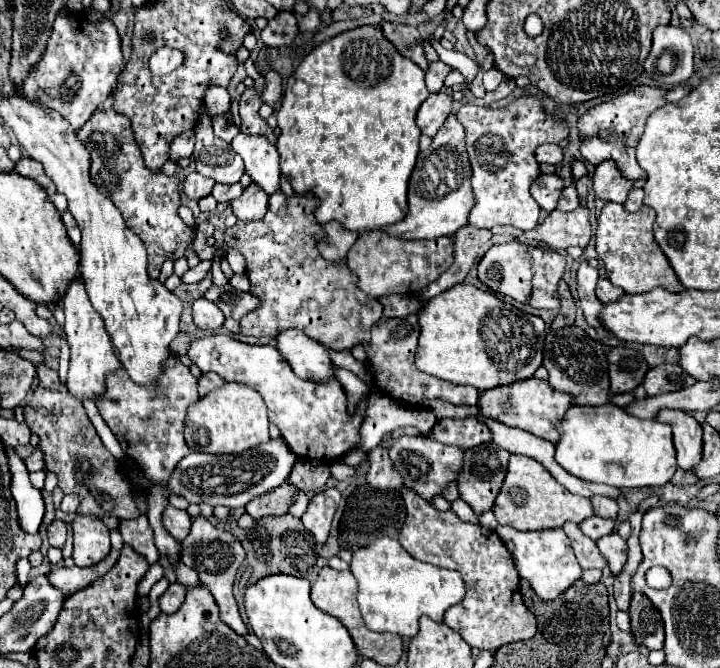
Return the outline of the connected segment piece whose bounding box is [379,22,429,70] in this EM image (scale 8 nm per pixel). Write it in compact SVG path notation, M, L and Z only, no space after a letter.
M381 22L379 26L381 26L383 34L395 44L395 48L405 58L411 58L413 62L417 62L417 66L421 70L429 68L429 62L423 52L423 38L417 28L407 26L407 24L399 24L399 22Z

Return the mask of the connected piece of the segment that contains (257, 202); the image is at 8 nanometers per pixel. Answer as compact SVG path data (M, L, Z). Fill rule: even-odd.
M251 182L245 192L235 198L231 202L231 208L233 208L233 214L243 220L243 222L251 222L251 220L261 220L265 216L265 210L267 210L267 194L259 188L259 184Z

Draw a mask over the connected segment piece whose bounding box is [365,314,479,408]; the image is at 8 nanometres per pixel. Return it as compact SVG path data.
M411 314L409 318L403 320L393 320L393 318L381 318L373 330L371 330L371 340L365 344L367 350L367 360L369 360L369 370L379 386L379 390L395 398L397 402L411 404L415 408L423 408L425 402L429 400L445 400L449 404L465 404L465 406L475 406L479 400L479 392L473 386L457 386L451 382L443 382L439 378L431 378L429 374L423 374L415 366L415 352L417 352L417 336L419 336L419 324L417 324L417 314Z

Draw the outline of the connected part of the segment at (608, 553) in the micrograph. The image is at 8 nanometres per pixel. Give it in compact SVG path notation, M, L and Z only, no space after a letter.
M611 532L611 534L603 536L603 538L599 538L595 544L597 544L599 552L607 558L611 574L619 574L619 570L623 568L623 564L627 560L627 544L625 544L625 540L617 532Z

